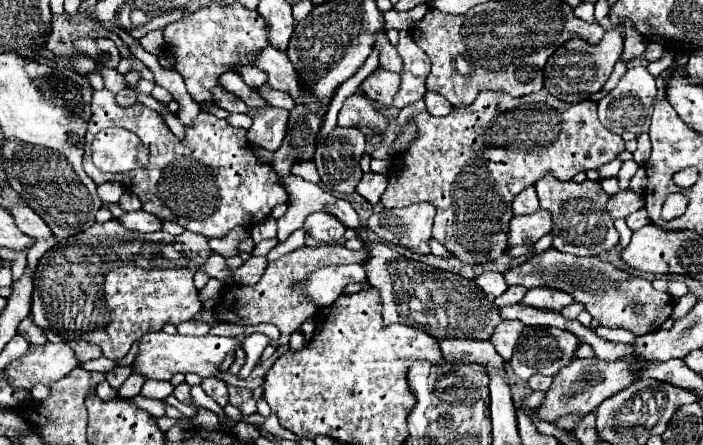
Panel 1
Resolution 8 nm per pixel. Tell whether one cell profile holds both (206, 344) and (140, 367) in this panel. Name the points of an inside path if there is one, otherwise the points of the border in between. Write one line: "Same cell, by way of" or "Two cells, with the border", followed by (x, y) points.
Same cell, by way of (147, 357)

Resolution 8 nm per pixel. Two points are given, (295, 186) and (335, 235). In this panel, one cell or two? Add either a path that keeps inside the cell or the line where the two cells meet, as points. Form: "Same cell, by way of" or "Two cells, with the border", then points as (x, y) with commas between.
Two cells, with the border (303, 228), (305, 219), (311, 213), (321, 211), (335, 214), (335, 217), (338, 217), (339, 221), (342, 221), (346, 228)

